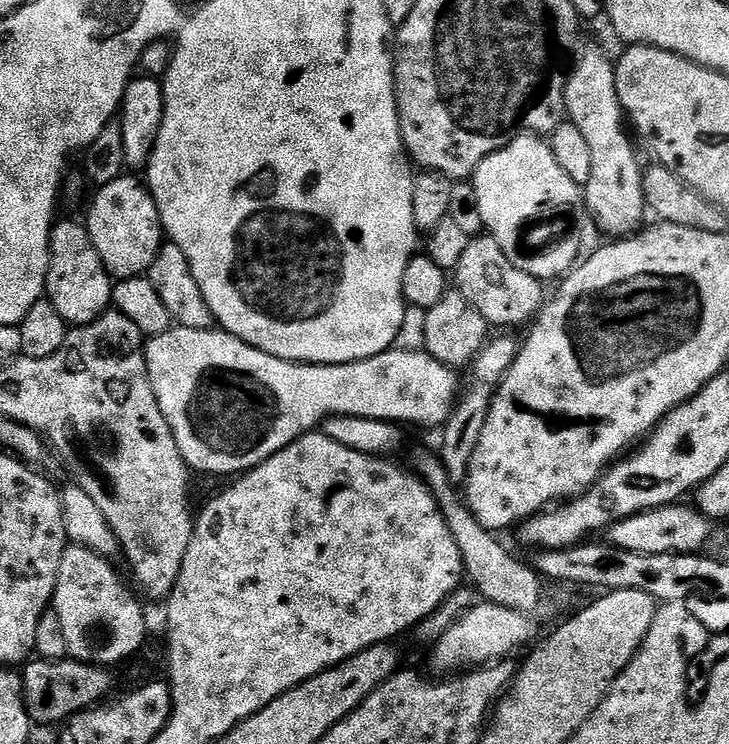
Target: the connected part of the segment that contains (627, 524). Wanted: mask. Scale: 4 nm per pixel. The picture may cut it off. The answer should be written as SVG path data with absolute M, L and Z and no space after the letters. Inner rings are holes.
M677 502L663 508L651 508L649 512L639 512L630 518L620 520L607 529L607 543L622 550L634 550L638 554L696 554L708 540L713 525L707 516L703 516L695 507L683 508L683 503Z

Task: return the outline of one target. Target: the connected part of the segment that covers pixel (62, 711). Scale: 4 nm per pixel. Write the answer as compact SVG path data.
M32 658L23 665L24 701L28 707L28 717L37 725L60 724L77 716L79 712L97 707L112 688L112 676L107 667L87 664L81 660L41 660Z

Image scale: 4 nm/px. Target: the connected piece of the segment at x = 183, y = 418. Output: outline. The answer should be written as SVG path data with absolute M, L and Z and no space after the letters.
M173 326L167 332L151 337L145 343L144 357L148 367L148 377L152 383L154 394L158 398L158 406L178 442L178 450L182 454L185 465L193 473L213 472L216 476L228 476L233 474L243 474L250 468L256 468L262 462L266 462L274 454L278 454L282 449L289 448L299 436L307 436L310 432L315 432L323 425L324 421L329 420L331 416L353 416L354 418L374 418L375 420L386 420L395 422L401 426L407 424L425 424L428 428L439 429L450 418L456 401L462 391L462 380L460 380L455 371L446 367L442 362L438 362L429 352L418 351L410 352L393 346L388 351L371 356L358 362L346 362L345 364L298 364L295 360L283 360L277 356L266 354L246 342L242 342L236 336L229 332L217 330L215 327L206 330L190 330Z

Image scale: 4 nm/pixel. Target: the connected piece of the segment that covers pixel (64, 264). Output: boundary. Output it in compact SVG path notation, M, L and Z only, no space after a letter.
M64 220L52 225L52 249L48 263L46 278L46 299L52 303L54 310L62 314L69 326L89 324L109 311L112 302L113 277L108 275L106 266L102 266L102 258L98 258L98 250L94 250L94 242L90 242L90 234L83 223L76 220Z

